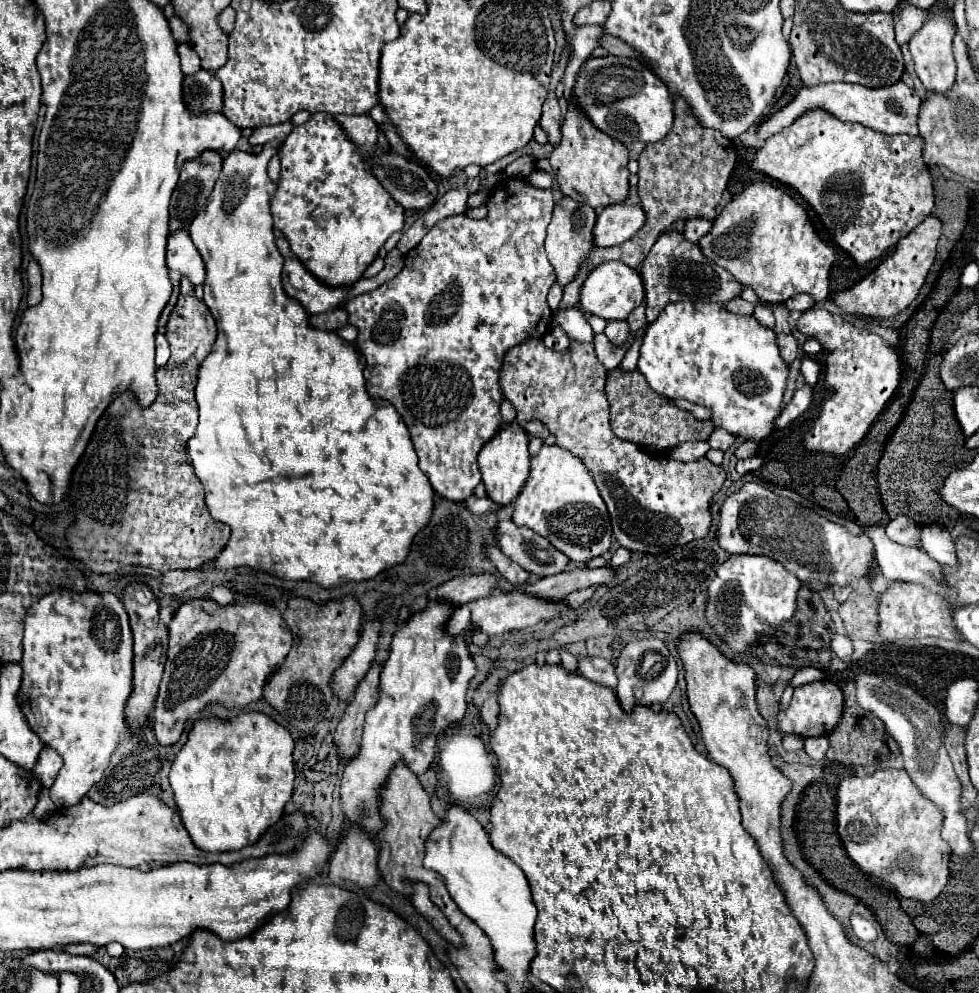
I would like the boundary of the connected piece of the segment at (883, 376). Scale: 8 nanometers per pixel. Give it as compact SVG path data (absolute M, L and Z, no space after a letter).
M807 309L797 319L797 331L813 337L827 351L823 363L823 387L827 391L819 417L811 423L803 435L803 447L807 451L831 453L835 457L847 455L871 429L873 421L887 407L901 383L903 359L899 349L891 347L877 333L855 327L841 315L827 309Z

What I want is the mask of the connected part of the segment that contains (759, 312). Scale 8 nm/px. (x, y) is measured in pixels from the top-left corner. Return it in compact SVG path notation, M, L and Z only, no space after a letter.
M763 305L755 307L755 319L759 321L759 325L773 329L773 313L771 313L771 309L767 309Z

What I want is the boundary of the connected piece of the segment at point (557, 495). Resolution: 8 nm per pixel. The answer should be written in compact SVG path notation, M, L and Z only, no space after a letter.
M543 445L539 455L531 459L529 479L513 507L515 525L533 529L575 563L587 563L593 557L607 553L611 545L609 513L589 471L581 459L557 445Z

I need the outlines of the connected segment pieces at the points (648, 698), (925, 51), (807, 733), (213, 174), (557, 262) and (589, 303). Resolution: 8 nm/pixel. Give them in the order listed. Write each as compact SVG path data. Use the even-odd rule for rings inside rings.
M657 637L649 639L635 639L633 643L625 645L623 651L617 657L615 665L617 675L617 687L615 695L623 707L625 713L631 713L635 705L653 705L653 703L665 703L671 695L671 691L677 685L677 665L673 655L667 651L665 643Z
M935 3L927 9L927 19L923 27L909 39L909 51L915 61L915 73L925 85L927 91L939 91L945 93L947 89L953 87L955 81L955 59L951 53L951 41L955 37L955 21L953 13L947 11L943 5Z
M817 681L809 685L795 687L791 703L777 711L777 731L785 735L799 735L799 737L823 737L829 735L843 715L843 691L831 681Z
M203 151L197 159L185 161L181 167L177 189L171 195L169 205L169 229L187 229L193 217L205 209L209 193L221 173L223 157L215 151Z
M563 197L553 209L553 219L547 227L547 237L545 237L545 251L547 251L549 263L553 265L553 269L557 273L557 281L563 287L569 281L573 281L573 277L579 271L581 261L593 249L593 235L591 235L593 225L595 225L595 211L585 203Z
M609 261L597 265L585 279L581 287L581 307L597 317L603 317L605 321L615 321L615 319L627 319L629 313L643 301L645 289L641 275L627 267L625 263L619 261Z

